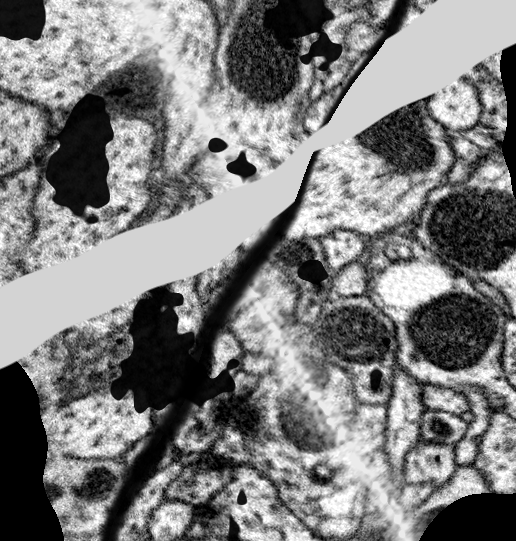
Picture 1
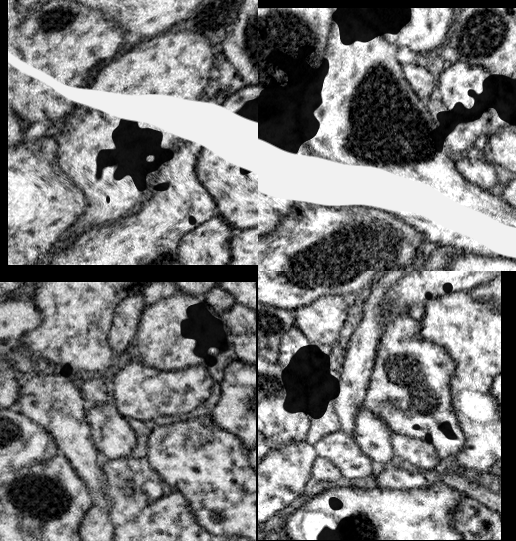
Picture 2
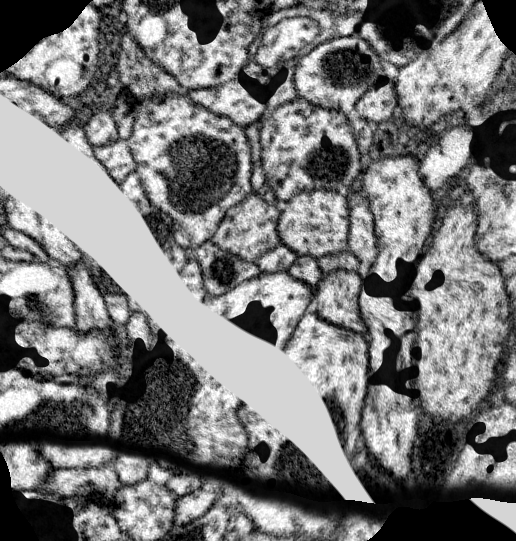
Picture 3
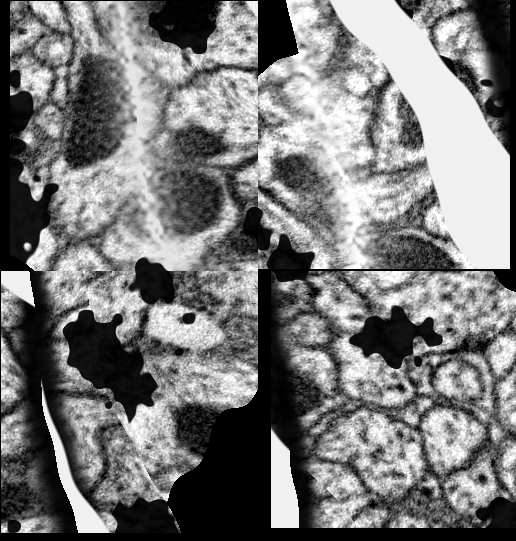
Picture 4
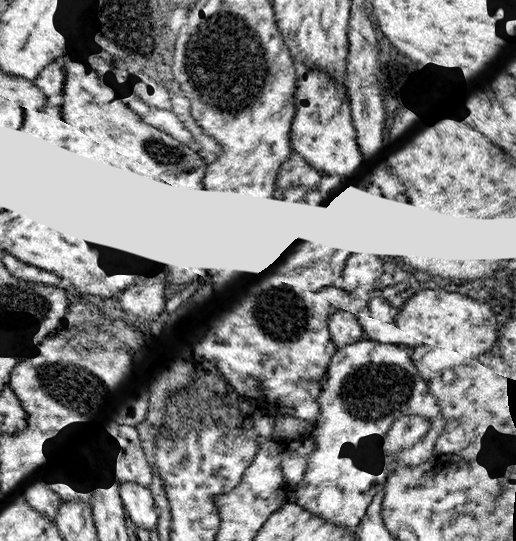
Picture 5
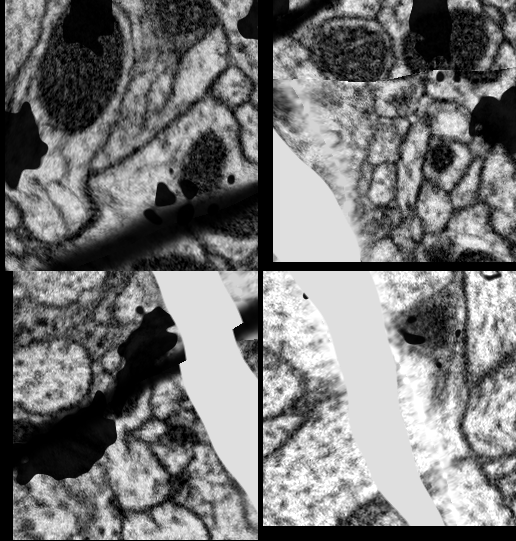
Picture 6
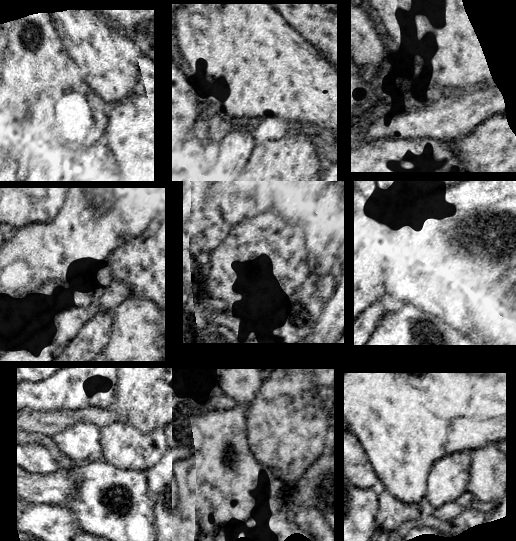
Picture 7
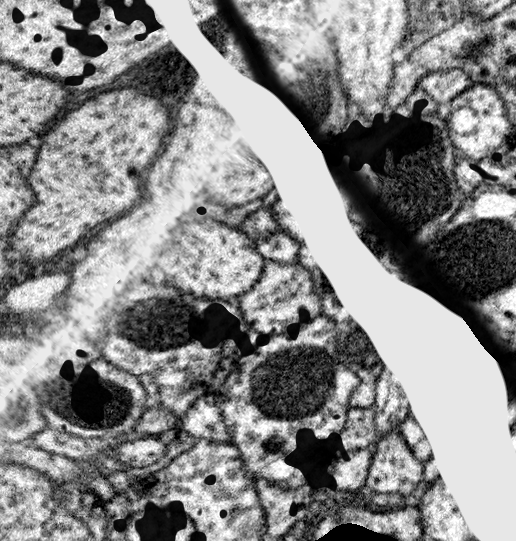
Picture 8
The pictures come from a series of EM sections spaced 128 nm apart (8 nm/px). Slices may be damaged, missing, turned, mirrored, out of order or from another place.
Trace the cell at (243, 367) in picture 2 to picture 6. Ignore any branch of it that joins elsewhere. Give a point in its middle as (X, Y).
(329, 91)

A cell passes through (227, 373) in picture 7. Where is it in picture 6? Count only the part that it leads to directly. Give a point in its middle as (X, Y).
(364, 1)

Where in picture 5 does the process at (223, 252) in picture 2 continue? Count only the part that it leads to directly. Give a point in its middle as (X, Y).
(321, 132)

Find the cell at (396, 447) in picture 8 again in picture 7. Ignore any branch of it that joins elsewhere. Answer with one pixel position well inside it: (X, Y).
(56, 526)

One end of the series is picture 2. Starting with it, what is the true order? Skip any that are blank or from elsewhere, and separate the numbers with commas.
2, 4, 3, 8, 1, 6, 5, 7

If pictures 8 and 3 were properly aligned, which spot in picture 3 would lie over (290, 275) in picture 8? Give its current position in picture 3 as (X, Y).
(254, 256)

